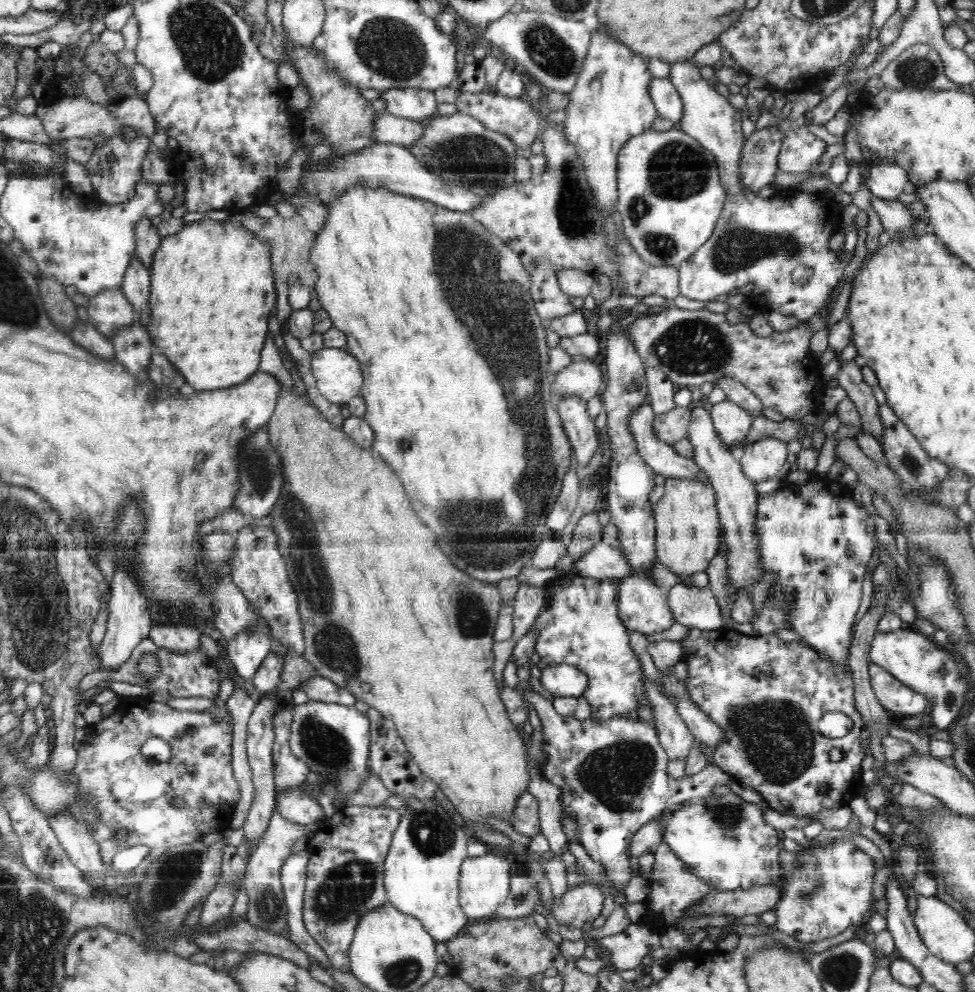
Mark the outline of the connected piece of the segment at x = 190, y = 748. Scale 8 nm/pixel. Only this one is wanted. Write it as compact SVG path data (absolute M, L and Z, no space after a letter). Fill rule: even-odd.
M129 696L127 700L150 714L140 714L140 710L134 710L132 714L112 713L108 718L93 724L79 738L80 746L73 770L78 777L78 801L84 801L86 797L94 797L96 801L94 812L98 813L98 818L87 828L100 844L102 861L111 864L116 852L122 848L130 848L138 844L149 848L148 856L144 858L140 866L129 873L129 876L115 874L116 884L122 888L132 884L133 880L144 879L146 868L156 858L160 858L168 848L201 841L203 835L210 832L225 833L230 829L233 811L240 800L240 783L234 776L231 763L233 718L226 709L216 704L202 711L174 709L174 712L170 712L173 708L167 703L152 701L151 696L139 698ZM185 728L192 728L195 733L186 734ZM153 736L158 736L170 743L172 756L166 762L149 764L140 754L141 744ZM174 798L182 800L179 807L172 803ZM120 828L127 830L125 839L116 837L116 830Z

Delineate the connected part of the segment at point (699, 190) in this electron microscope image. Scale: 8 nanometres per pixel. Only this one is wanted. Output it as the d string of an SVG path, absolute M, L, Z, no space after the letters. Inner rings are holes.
M674 127L662 132L646 131L622 146L617 156L617 211L622 217L625 236L644 262L664 266L672 258L672 264L680 266L708 242L726 204L726 187L720 181L717 166L716 157L710 150L682 129Z

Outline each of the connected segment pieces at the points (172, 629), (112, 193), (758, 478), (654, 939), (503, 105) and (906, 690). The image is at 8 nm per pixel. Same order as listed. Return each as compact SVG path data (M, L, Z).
M154 624L149 637L158 647L185 653L202 647L200 632L186 624Z
M138 133L137 137L126 140L126 137L114 135L108 137L101 145L96 145L88 162L85 163L88 176L95 189L95 196L103 204L115 205L128 202L135 194L136 184L142 176L142 164L148 150L150 150L150 137Z
M776 438L759 439L747 444L738 453L738 462L743 474L755 484L777 476L787 461L787 444Z
M631 923L622 933L608 935L594 946L600 957L610 953L610 964L620 970L640 969L640 960L660 948L660 932L654 932L649 924Z
M461 92L455 100L457 110L477 118L486 128L499 132L512 139L512 142L522 149L530 148L538 136L539 113L537 106L526 98L510 98L498 92Z
M874 662L869 664L869 675L872 689L886 710L913 716L929 705L926 695L914 693L905 683Z

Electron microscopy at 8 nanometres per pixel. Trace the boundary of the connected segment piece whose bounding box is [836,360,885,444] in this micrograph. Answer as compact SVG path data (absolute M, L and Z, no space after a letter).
M853 361L842 363L841 369L836 374L838 384L847 392L860 414L862 431L870 434L882 444L885 432L884 424L880 419L878 402L874 398L872 387L865 383L861 373L861 366Z

